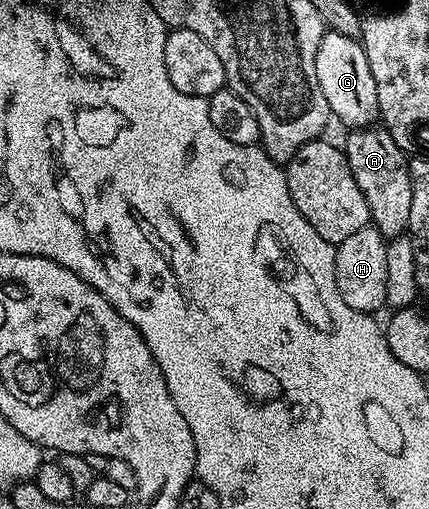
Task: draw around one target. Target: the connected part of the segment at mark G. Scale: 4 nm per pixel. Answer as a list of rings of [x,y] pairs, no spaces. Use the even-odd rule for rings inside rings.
[[[325,33],[320,43],[315,43],[314,68],[322,96],[326,96],[329,115],[347,128],[363,128],[373,125],[380,117],[378,88],[374,88],[374,72],[366,60],[363,45],[357,39],[341,34]]]

